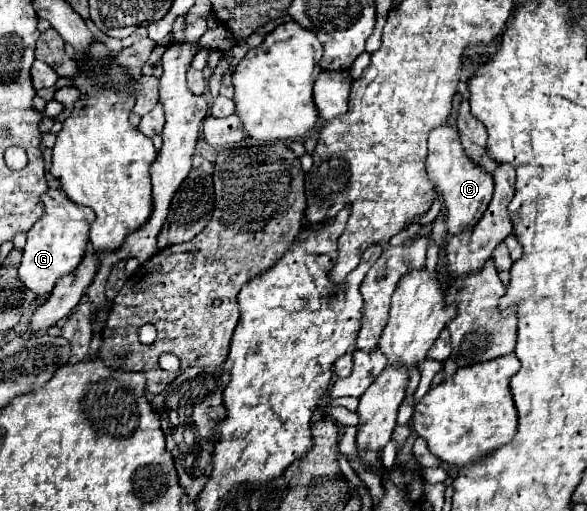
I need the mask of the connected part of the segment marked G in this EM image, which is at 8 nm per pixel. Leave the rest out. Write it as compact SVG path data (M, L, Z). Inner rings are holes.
M59 190L45 192L41 200L45 204L45 214L27 232L27 244L23 248L19 278L37 296L47 296L51 294L55 282L61 276L73 272L73 266L77 266L83 260L89 242L89 228L93 224L95 214L91 208L75 204L65 196L65 192Z

